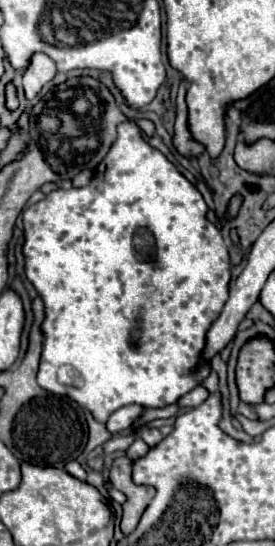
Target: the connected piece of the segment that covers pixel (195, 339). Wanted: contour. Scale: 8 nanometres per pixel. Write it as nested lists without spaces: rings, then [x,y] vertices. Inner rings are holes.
[[[126,120],[118,126],[118,138],[112,144],[108,156],[102,160],[102,164],[94,170],[94,176],[88,186],[84,188],[70,188],[70,190],[52,190],[44,200],[24,210],[24,256],[26,256],[26,276],[38,290],[38,294],[44,298],[46,306],[46,320],[42,324],[44,332],[44,350],[40,360],[40,372],[38,372],[38,384],[60,396],[68,396],[76,400],[82,408],[88,408],[94,420],[106,422],[112,412],[122,408],[124,404],[140,404],[146,408],[162,408],[168,404],[174,404],[180,396],[190,392],[198,386],[202,378],[210,374],[210,366],[202,364],[198,372],[192,372],[194,366],[200,362],[200,352],[204,348],[204,336],[210,324],[218,318],[224,302],[228,300],[228,284],[230,284],[230,262],[228,262],[228,248],[222,242],[220,230],[208,222],[206,218],[206,202],[202,200],[200,192],[194,188],[192,182],[188,182],[172,162],[166,160],[166,156],[152,148],[144,138],[136,122]]]

